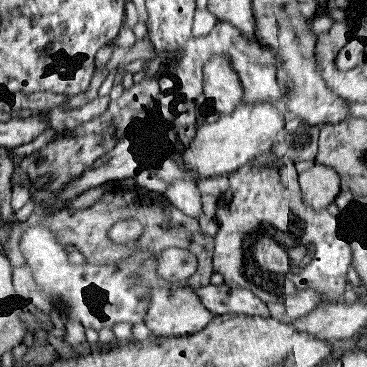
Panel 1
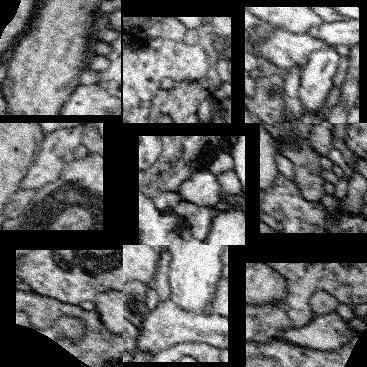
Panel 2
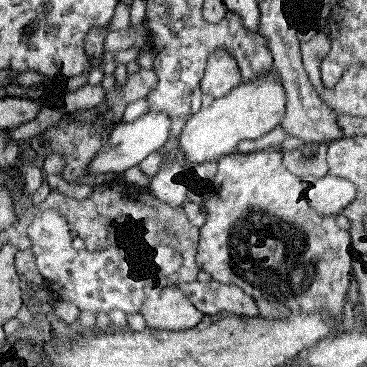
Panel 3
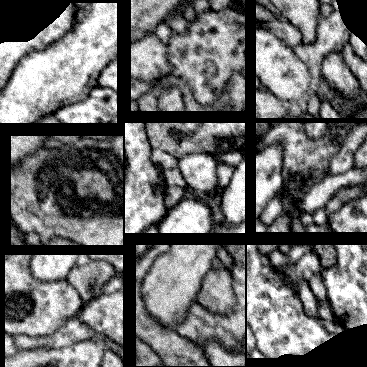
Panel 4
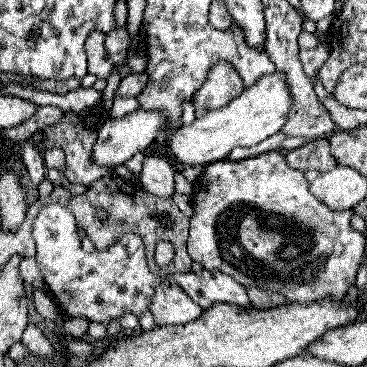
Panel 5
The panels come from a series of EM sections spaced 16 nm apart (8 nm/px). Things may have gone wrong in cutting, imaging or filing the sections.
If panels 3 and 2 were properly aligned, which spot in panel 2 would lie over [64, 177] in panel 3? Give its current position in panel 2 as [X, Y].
[225, 100]

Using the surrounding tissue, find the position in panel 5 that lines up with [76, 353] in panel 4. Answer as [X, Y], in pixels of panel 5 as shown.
[355, 100]

